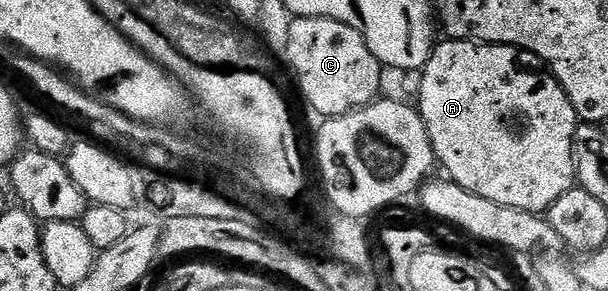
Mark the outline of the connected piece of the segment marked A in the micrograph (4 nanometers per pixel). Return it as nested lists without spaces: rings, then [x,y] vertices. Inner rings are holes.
[[[443,40],[436,45],[429,60],[423,65],[421,77],[417,83],[419,102],[417,109],[423,117],[431,147],[435,153],[436,163],[447,169],[446,177],[456,182],[461,188],[481,196],[485,200],[493,200],[493,204],[505,204],[509,208],[524,210],[530,214],[542,215],[566,190],[576,185],[575,161],[573,160],[573,144],[575,143],[575,127],[577,115],[569,96],[561,88],[561,84],[550,72],[542,69],[530,70],[519,63],[520,51],[513,46],[496,46],[494,44],[480,44],[474,40]]]

